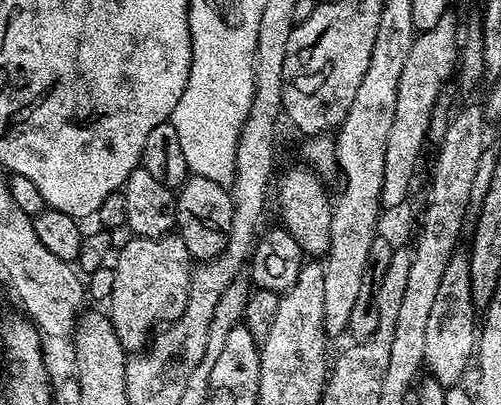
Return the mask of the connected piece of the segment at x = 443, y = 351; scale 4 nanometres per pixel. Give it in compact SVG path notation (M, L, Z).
M464 251L453 253L451 262L439 282L439 291L431 314L427 317L427 335L423 345L424 367L428 375L436 378L445 388L460 385L465 371L470 371L471 361L479 339L479 309L473 305L471 298L471 270L469 257Z

